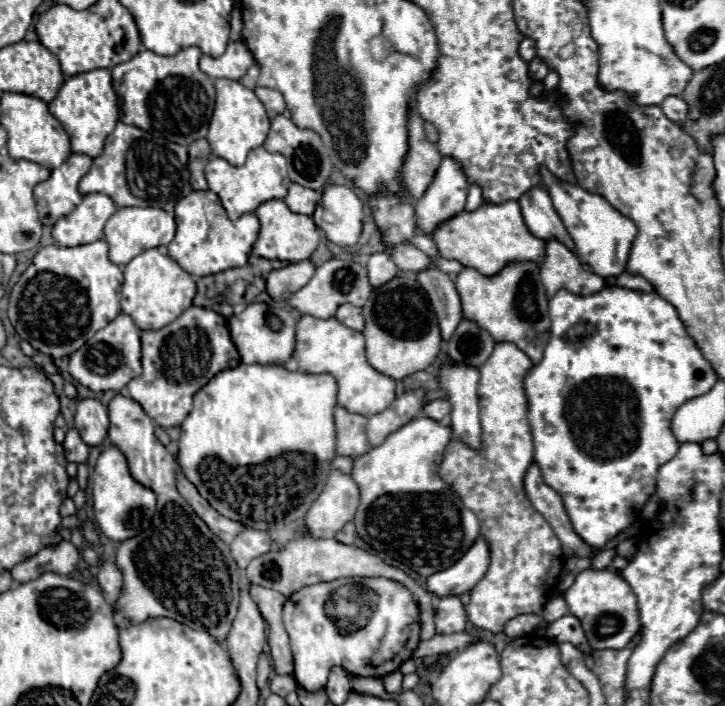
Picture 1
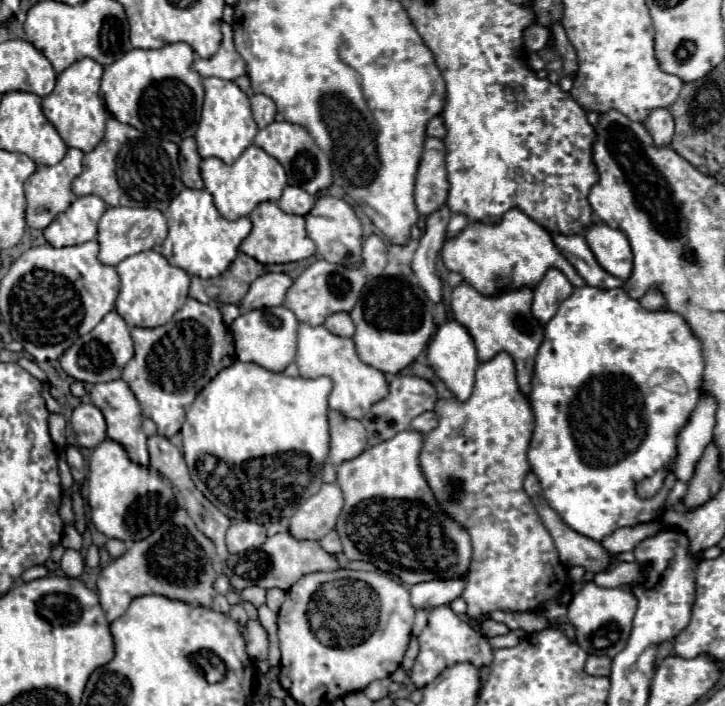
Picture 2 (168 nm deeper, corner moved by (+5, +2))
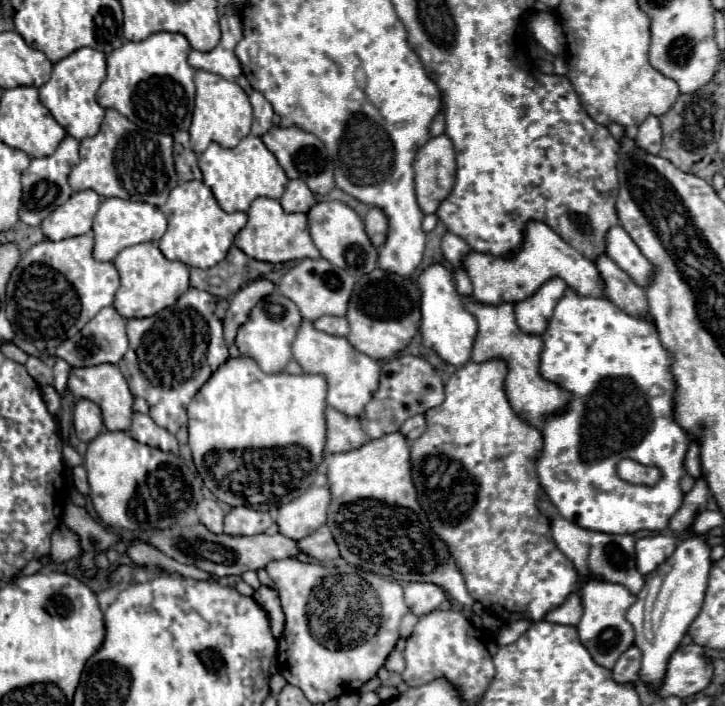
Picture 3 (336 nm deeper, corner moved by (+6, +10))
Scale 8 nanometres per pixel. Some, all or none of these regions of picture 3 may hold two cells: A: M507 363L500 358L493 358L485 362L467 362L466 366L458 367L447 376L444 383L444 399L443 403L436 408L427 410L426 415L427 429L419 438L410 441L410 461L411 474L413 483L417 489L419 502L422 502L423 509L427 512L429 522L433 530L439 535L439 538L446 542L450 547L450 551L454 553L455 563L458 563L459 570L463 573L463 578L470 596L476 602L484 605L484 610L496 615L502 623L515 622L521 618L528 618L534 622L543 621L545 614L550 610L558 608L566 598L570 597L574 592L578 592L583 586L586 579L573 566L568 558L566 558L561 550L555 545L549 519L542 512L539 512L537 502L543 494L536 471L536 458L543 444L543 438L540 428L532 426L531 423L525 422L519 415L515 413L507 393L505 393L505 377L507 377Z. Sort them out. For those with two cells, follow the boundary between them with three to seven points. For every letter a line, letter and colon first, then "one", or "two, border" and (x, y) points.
A: one

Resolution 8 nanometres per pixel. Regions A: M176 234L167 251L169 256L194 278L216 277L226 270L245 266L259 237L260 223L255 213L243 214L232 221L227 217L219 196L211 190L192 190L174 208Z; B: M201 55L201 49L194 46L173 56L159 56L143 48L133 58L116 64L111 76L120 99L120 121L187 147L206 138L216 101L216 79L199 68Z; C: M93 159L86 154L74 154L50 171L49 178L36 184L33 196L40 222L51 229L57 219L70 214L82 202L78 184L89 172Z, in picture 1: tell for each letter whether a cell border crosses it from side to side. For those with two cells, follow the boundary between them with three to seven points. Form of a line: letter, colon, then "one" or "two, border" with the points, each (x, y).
A: one
B: one
C: one

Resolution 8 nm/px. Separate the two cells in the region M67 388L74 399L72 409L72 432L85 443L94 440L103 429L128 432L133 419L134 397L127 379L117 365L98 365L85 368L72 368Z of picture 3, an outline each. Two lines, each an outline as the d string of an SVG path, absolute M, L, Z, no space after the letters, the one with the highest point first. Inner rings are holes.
M98 365L85 368L72 368L67 381L71 397L76 400L85 398L101 408L106 430L128 432L133 419L134 397L127 379L117 365Z
M80 398L74 400L72 409L72 432L85 443L94 440L98 434L103 432L104 422L101 408L91 400Z

